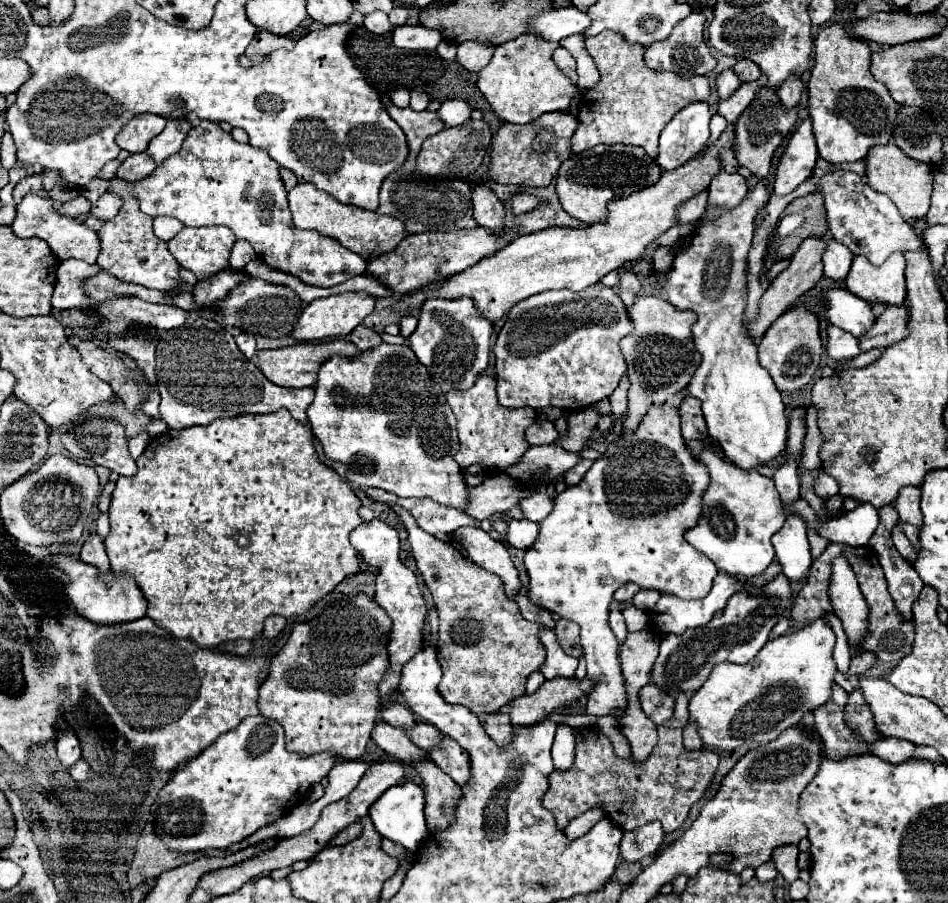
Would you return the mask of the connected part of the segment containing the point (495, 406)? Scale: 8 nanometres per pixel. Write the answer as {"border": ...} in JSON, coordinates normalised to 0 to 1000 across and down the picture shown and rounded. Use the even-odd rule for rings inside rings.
{"border":[[[507,414],[503,423],[491,434],[474,434],[472,445],[482,461],[482,478],[484,478],[484,501],[480,503],[480,512],[486,518],[497,514],[507,514],[514,525],[526,523],[539,514],[543,514],[550,503],[558,496],[554,487],[554,476],[566,465],[562,452],[531,452],[524,443],[522,419]]]}

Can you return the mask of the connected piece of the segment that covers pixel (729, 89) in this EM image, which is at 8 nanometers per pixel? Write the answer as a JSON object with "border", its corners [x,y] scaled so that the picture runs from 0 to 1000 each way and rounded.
{"border":[[[767,75],[756,84],[756,104],[758,104],[758,109],[771,106],[780,95],[782,95],[782,91],[780,91],[777,82],[773,80],[773,75]]]}

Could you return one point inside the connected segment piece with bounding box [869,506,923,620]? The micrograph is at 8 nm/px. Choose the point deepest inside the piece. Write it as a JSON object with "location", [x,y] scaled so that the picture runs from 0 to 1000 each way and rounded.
{"location":[954,648]}

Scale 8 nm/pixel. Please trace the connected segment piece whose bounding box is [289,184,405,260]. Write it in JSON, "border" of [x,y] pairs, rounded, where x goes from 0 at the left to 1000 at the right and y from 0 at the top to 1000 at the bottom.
{"border":[[[313,204],[309,210],[305,210],[305,230],[309,235],[311,252],[332,255],[341,261],[353,264],[364,275],[379,281],[383,288],[396,288],[398,283],[419,275],[419,270],[427,264],[427,252],[419,241],[402,239],[377,228],[364,228],[345,213],[330,208],[330,204]]]}

